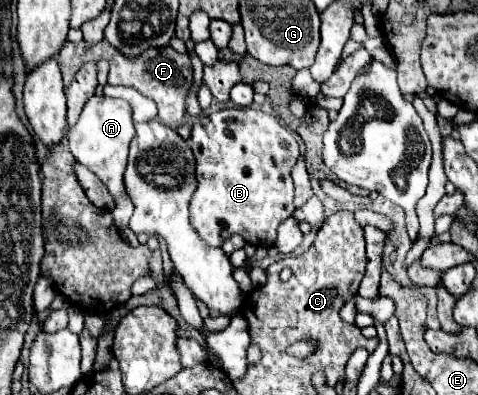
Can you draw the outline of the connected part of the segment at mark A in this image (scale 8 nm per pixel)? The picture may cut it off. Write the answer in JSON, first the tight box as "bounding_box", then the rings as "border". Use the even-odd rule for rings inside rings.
{"bounding_box":[70,95,134,229],"border":[[[94,95],[82,109],[82,115],[74,127],[70,127],[70,153],[76,157],[78,163],[86,165],[92,173],[104,181],[108,191],[116,197],[116,208],[112,211],[114,223],[124,229],[128,226],[134,211],[134,205],[127,196],[124,188],[124,167],[128,161],[128,145],[134,137],[134,121],[132,109],[122,99],[98,97]]]}

